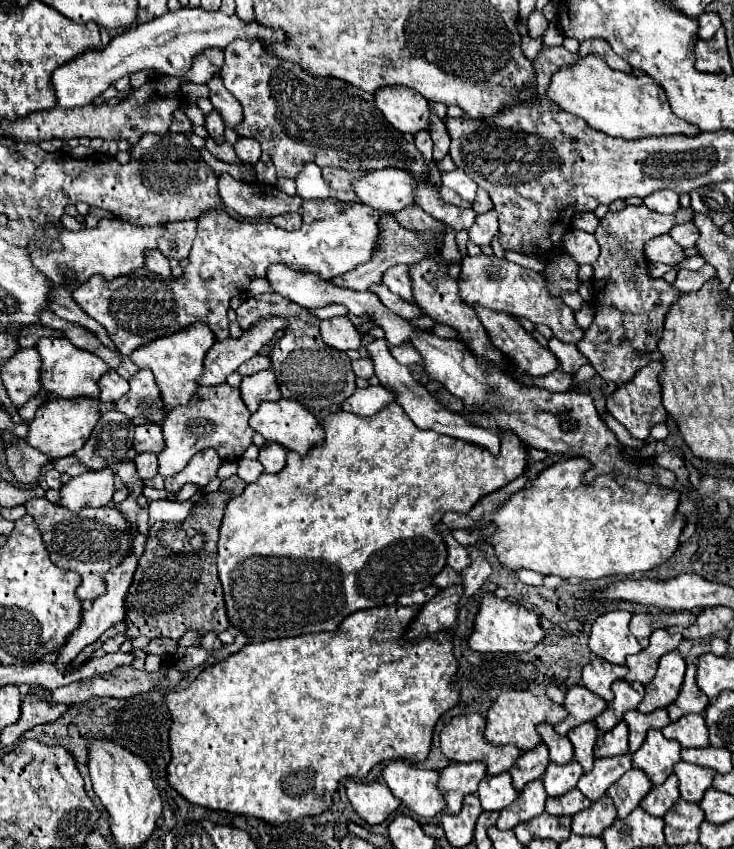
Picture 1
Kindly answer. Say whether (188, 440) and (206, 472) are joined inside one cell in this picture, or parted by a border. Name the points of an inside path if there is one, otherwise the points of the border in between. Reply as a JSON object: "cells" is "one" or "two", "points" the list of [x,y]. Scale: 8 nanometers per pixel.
{"cells":"two","points":[[165,479],[181,472],[198,452],[208,448],[216,450],[223,460]]}

